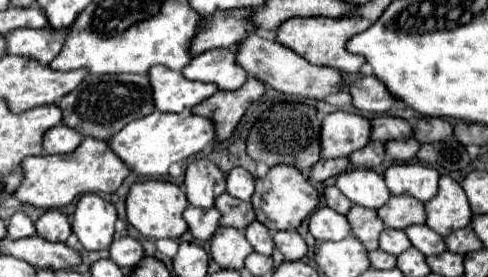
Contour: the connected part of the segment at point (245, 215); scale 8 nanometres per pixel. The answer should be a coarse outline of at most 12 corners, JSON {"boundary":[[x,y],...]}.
{"boundary":[[228,193],[216,197],[222,227],[246,229],[252,205]]}

